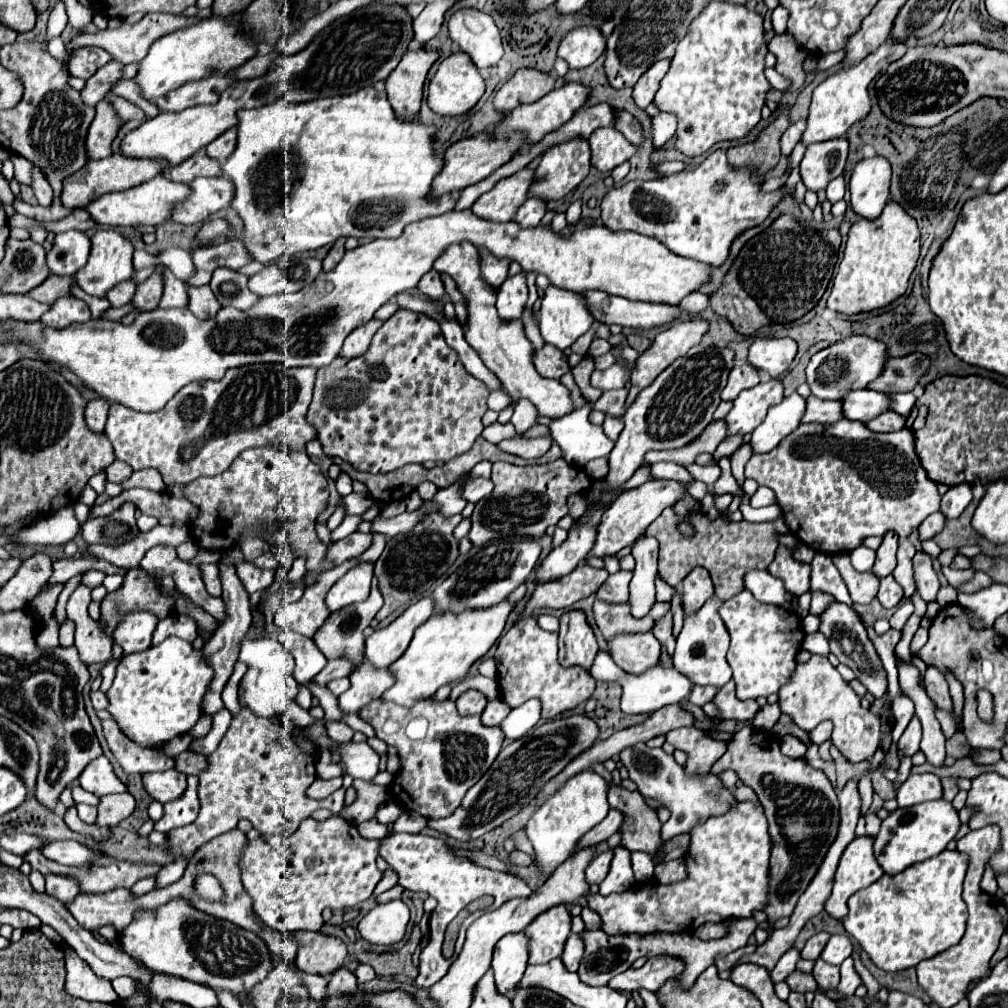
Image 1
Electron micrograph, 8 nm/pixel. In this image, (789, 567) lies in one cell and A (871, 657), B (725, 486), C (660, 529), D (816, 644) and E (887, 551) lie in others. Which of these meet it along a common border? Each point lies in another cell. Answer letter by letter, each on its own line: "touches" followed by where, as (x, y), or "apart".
A: apart
B: apart
C: touches (774, 557)
D: apart
E: apart

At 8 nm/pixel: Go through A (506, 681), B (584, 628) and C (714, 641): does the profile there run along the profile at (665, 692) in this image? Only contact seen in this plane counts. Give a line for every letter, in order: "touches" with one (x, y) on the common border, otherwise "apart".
A: touches (593, 677)
B: touches (593, 660)
C: touches (683, 674)

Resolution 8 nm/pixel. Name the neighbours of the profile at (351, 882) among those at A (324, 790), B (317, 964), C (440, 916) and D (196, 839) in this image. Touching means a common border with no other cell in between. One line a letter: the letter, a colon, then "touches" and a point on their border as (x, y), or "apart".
A: apart
B: touches (303, 928)
C: touches (380, 847)
D: touches (287, 835)

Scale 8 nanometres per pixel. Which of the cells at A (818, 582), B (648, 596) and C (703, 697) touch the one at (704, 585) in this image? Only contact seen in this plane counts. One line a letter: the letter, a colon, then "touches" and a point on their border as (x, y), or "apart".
A: apart
B: apart
C: apart

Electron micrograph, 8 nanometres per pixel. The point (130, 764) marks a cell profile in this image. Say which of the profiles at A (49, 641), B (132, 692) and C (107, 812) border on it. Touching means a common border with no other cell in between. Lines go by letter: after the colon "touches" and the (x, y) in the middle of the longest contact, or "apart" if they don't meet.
A: apart
B: touches (130, 738)
C: apart

